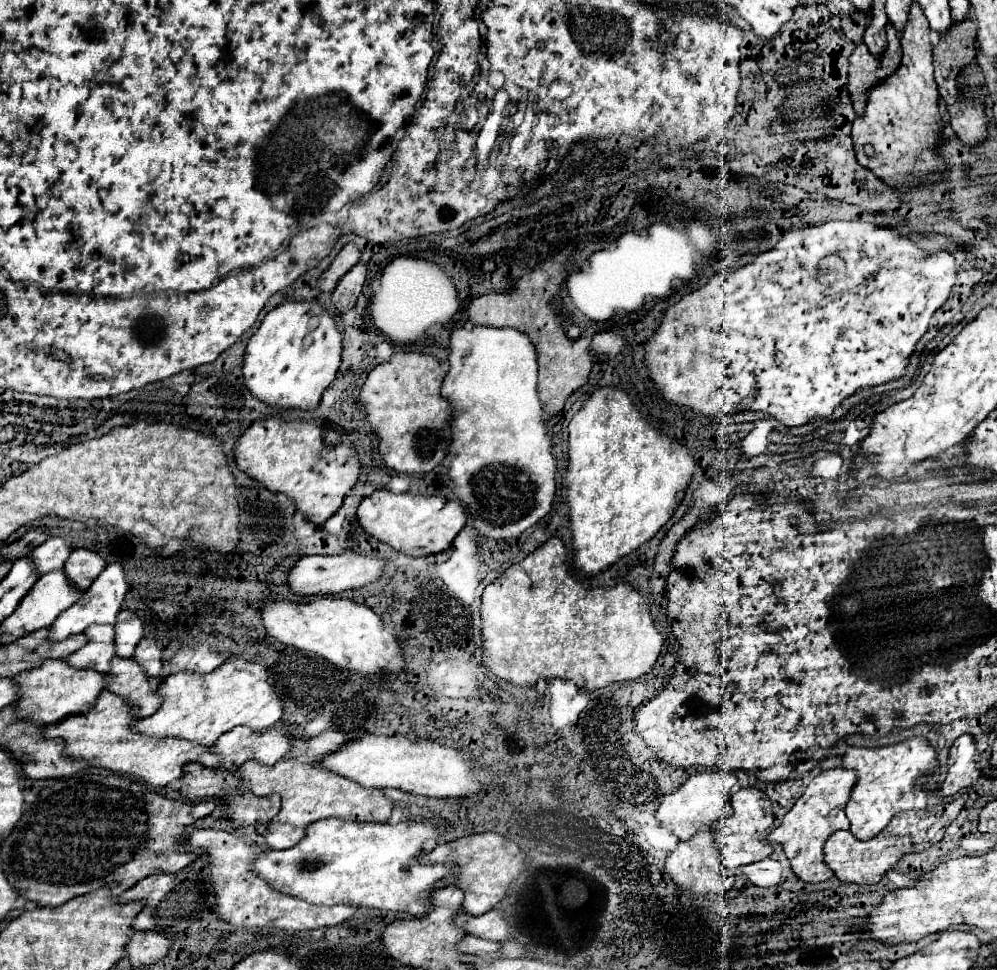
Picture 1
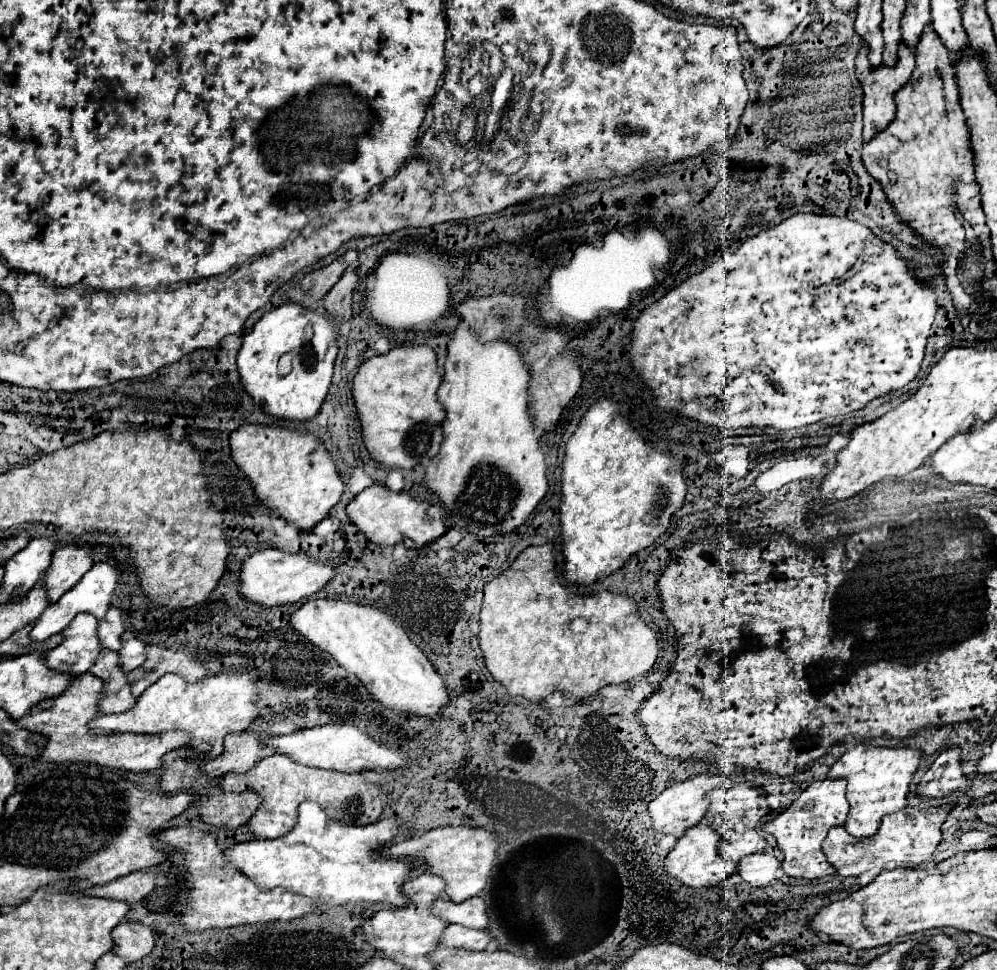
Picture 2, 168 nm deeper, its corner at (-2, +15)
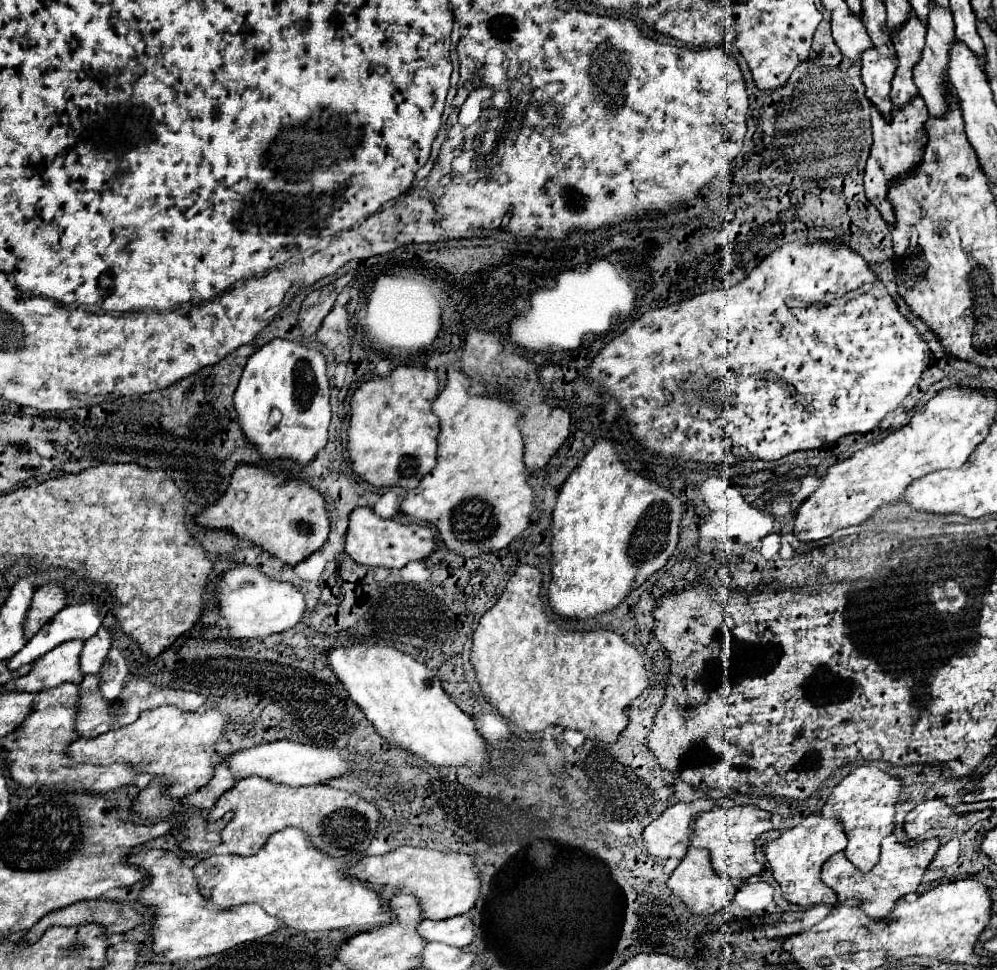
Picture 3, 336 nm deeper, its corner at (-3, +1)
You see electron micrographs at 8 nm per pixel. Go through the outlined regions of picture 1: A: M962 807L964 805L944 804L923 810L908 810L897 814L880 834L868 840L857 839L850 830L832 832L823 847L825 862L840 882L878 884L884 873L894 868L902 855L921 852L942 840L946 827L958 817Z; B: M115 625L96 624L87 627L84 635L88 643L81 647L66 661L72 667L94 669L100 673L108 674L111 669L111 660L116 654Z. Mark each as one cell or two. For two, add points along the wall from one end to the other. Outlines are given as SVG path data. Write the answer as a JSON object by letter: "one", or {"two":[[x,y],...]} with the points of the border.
{"A":"one","B":"one"}

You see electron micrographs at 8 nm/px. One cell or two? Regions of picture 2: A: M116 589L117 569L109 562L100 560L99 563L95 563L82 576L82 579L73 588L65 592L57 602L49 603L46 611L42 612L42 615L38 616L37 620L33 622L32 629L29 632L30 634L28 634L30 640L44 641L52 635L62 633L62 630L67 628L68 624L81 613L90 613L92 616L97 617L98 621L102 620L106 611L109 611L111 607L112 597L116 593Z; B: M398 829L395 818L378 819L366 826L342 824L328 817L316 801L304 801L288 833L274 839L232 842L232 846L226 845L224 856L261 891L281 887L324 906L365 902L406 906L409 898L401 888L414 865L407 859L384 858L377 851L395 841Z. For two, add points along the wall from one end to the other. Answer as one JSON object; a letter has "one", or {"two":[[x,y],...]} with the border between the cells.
{"A":"one","B":"one"}

